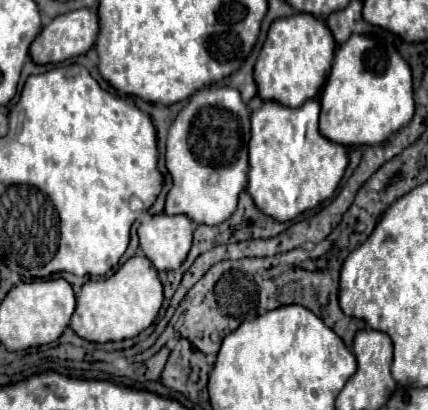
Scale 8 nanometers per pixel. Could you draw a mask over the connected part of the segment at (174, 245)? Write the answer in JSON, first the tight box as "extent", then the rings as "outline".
{"extent":[139,214,193,270],"outline":[[[155,214],[139,226],[139,244],[157,270],[175,270],[191,250],[193,222],[185,214]]]}

